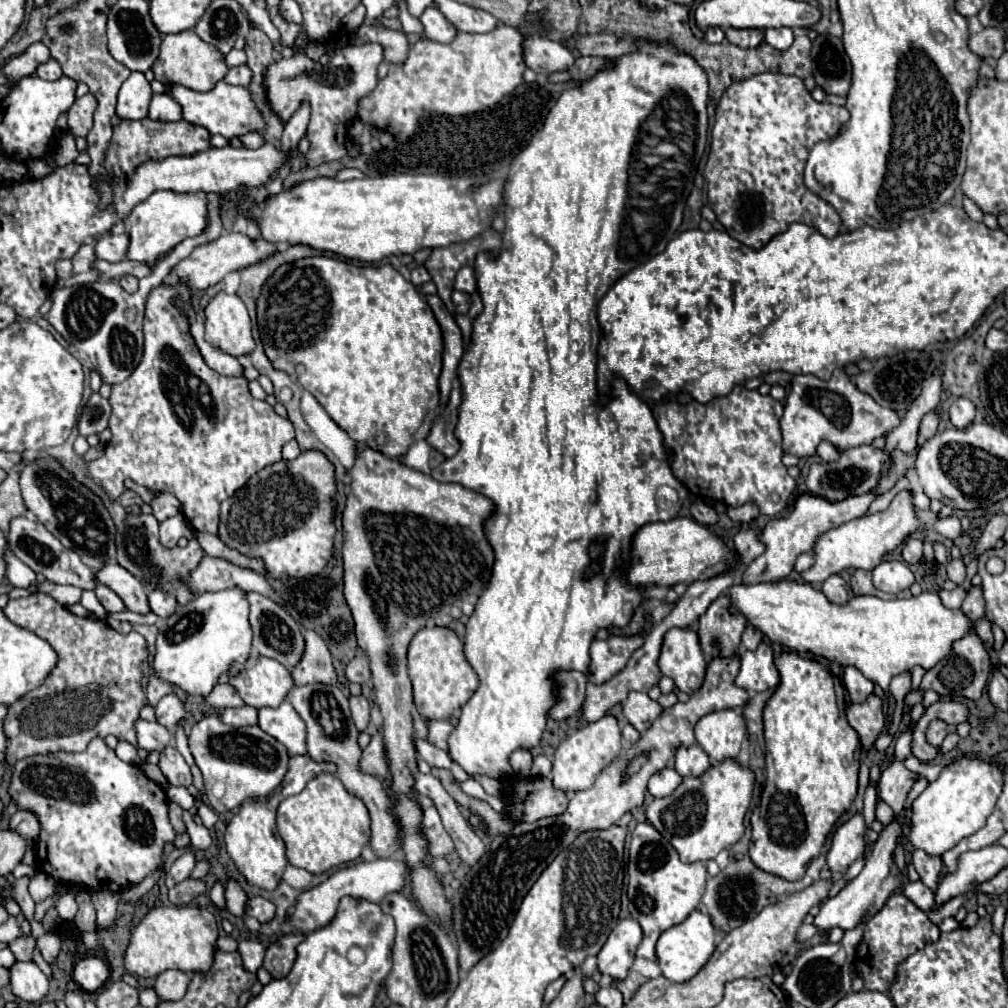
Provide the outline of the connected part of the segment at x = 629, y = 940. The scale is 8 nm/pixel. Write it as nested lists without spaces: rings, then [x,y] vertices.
[[[624,918],[610,932],[598,954],[598,970],[612,978],[624,978],[634,962],[634,952],[642,940],[642,928],[636,920]]]

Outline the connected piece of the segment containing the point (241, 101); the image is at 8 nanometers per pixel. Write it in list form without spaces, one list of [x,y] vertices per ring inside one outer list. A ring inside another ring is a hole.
[[[218,82],[212,90],[208,92],[194,92],[186,86],[180,84],[172,84],[166,88],[166,94],[170,98],[174,98],[180,108],[182,108],[182,118],[190,124],[202,126],[206,128],[210,134],[222,134],[224,138],[234,138],[252,130],[260,130],[264,128],[264,122],[260,118],[260,112],[256,110],[254,102],[250,100],[250,92],[248,88],[242,86],[230,86],[226,82]]]

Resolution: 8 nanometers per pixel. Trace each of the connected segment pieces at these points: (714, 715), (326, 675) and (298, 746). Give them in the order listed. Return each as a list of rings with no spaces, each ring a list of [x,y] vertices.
[[[720,710],[702,716],[696,724],[696,742],[716,762],[736,758],[746,738],[746,720],[738,710]]]
[[[304,632],[304,640],[306,648],[302,660],[290,670],[294,684],[336,684],[338,674],[326,644],[322,644],[322,638],[316,632]]]
[[[282,702],[280,708],[260,708],[258,710],[258,726],[274,736],[280,744],[284,744],[288,748],[288,754],[294,756],[294,754],[306,754],[306,726],[302,724],[302,718],[298,716],[298,712],[292,708],[290,702]]]

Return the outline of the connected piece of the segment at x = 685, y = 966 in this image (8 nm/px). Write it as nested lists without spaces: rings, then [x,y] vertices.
[[[694,910],[682,924],[666,930],[656,944],[656,956],[662,974],[672,982],[686,982],[692,976],[696,976],[698,970],[714,954],[714,950],[716,950],[716,928],[712,924],[712,918],[700,910]]]

